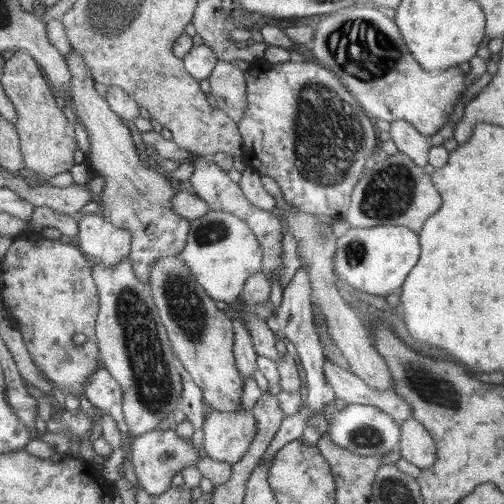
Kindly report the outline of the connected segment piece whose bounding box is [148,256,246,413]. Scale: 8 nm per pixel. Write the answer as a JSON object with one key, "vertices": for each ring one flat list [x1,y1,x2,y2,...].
{"vertices":[[179,256,158,259,153,264,148,286,178,364,200,387,207,406,223,413,246,411,240,402,244,380,239,375,233,353,235,332,226,311,214,305,214,299,194,280]]}

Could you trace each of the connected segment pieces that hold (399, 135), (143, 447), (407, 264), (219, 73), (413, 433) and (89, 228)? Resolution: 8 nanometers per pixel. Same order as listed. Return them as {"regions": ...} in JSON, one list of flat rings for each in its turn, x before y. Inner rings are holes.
{"regions":[[[395,120,391,123,389,132,398,151,407,154,416,166,424,167,429,163,428,151,432,148,429,138,420,135,409,122]],[[160,428,144,432,134,438,132,443,132,464,138,478,139,487,150,496,158,496,172,486,172,478,186,466,195,466,204,450,197,449,192,439,183,439,175,430,162,431]],[[373,225,368,228,348,229,337,240,334,268,339,282,349,291,359,290,374,296,387,297,400,290,406,276,420,256,419,233,408,227]],[[219,61,208,82,209,93,216,98,217,108,237,124,247,107,245,74,236,64]],[[410,417,401,423,399,450,412,465,425,469,436,462,438,450,432,435,416,419]],[[97,213,81,216,78,221,79,248,92,262,102,263,104,266,111,267,120,263,122,258,129,256,133,239,128,231,114,226]]]}

